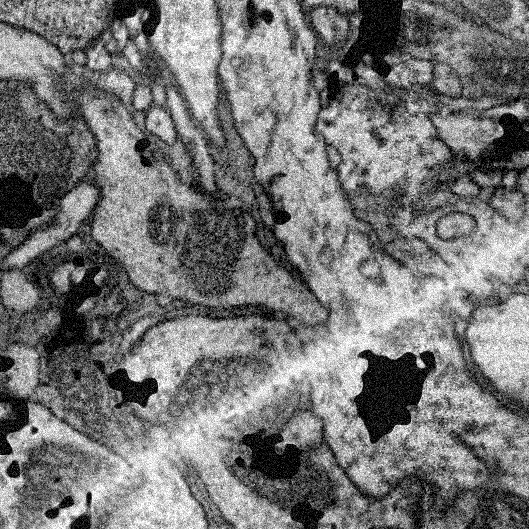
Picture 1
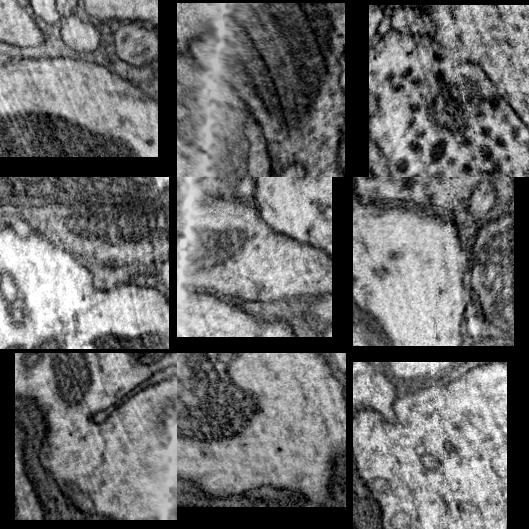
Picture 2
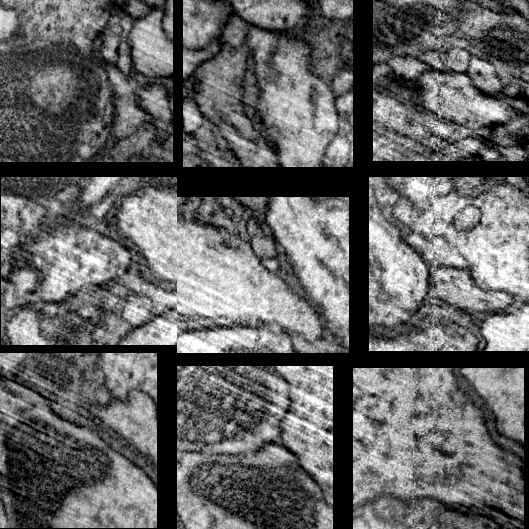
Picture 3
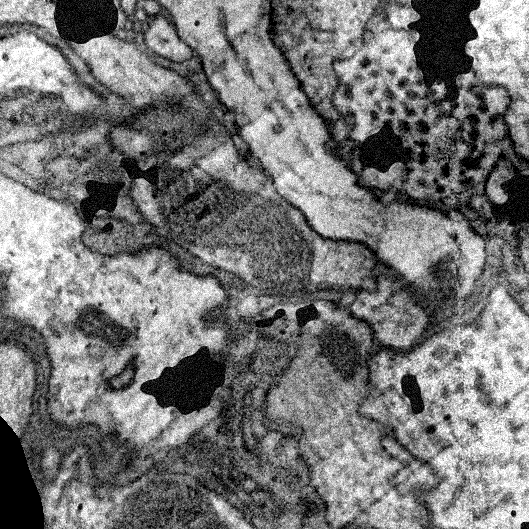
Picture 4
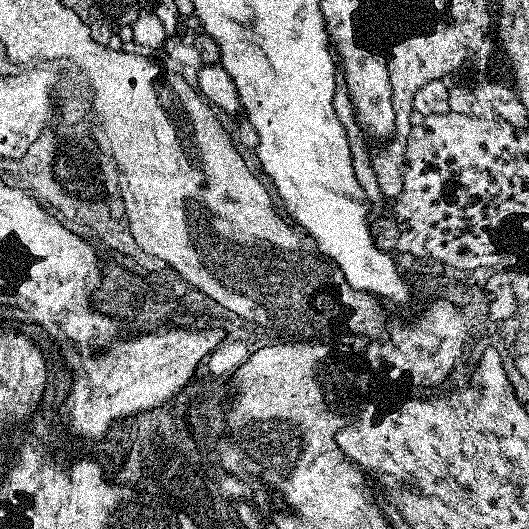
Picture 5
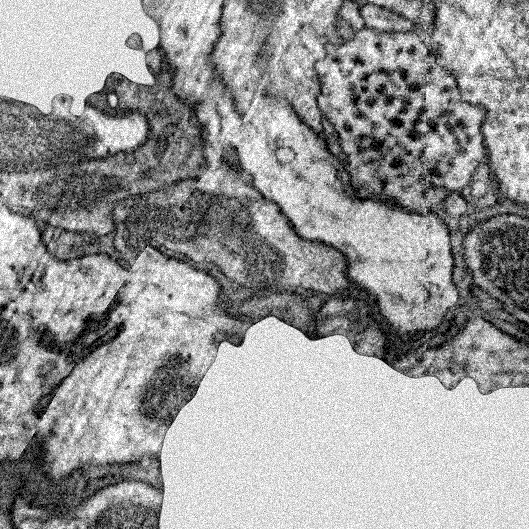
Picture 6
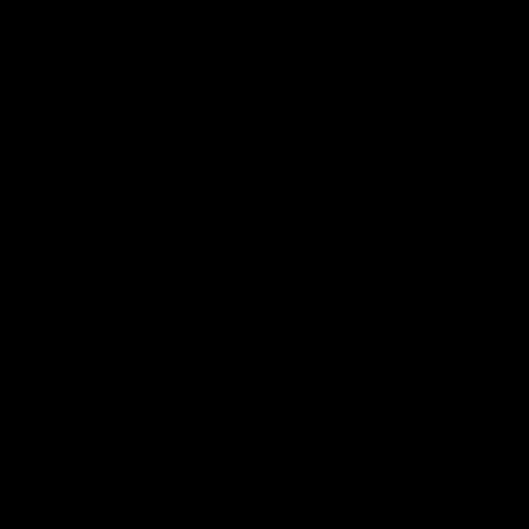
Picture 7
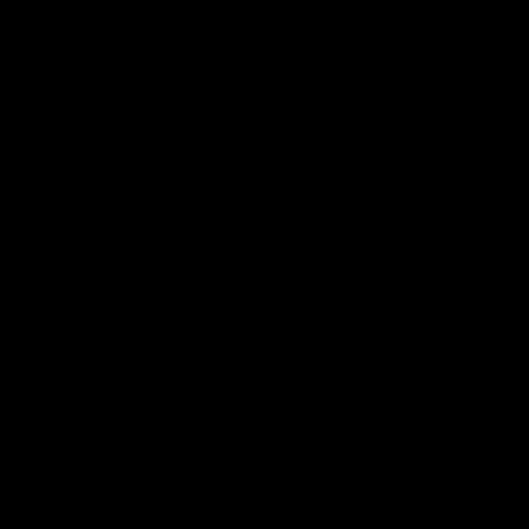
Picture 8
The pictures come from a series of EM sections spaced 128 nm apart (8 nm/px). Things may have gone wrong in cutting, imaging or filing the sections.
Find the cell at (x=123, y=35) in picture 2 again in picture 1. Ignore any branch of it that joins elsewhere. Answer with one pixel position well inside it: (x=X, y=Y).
(x=159, y=123)

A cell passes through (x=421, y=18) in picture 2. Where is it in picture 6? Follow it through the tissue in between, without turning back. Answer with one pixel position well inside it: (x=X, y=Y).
(x=377, y=18)

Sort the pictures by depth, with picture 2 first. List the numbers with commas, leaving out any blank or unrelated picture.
2, 6, 4, 5, 1, 3

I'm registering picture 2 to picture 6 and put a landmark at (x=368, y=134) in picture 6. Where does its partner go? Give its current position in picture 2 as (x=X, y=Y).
(x=414, y=159)

